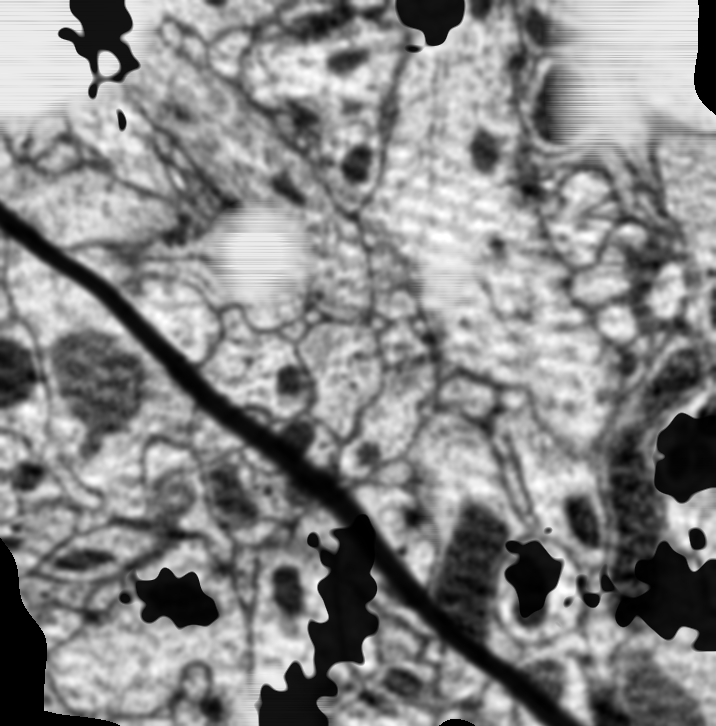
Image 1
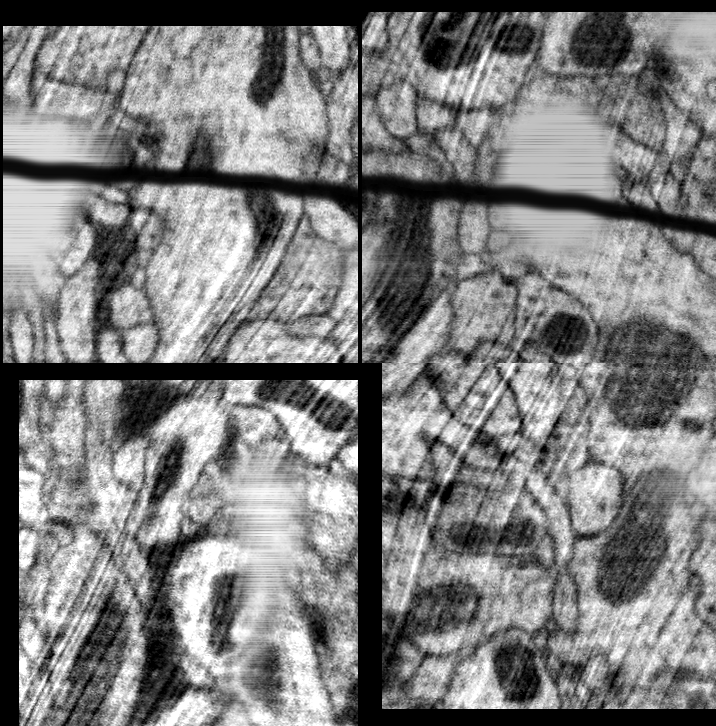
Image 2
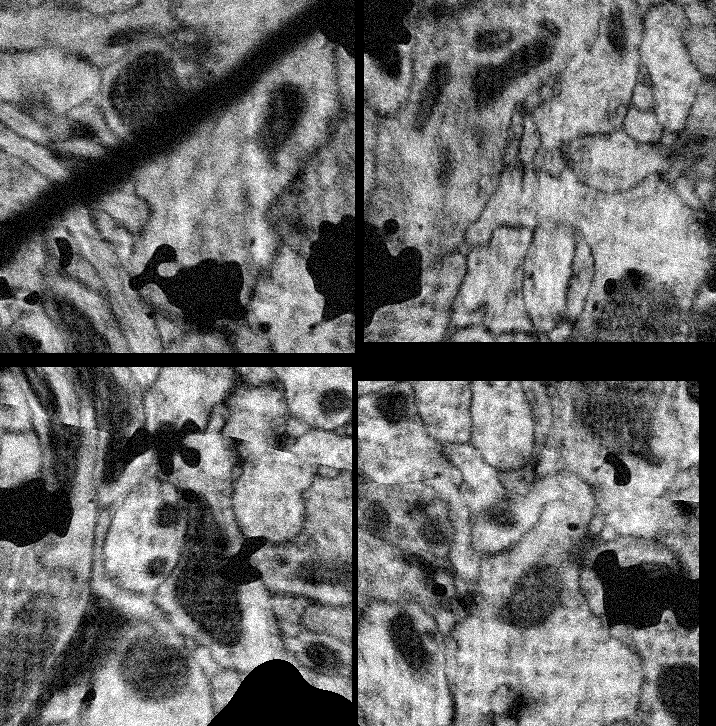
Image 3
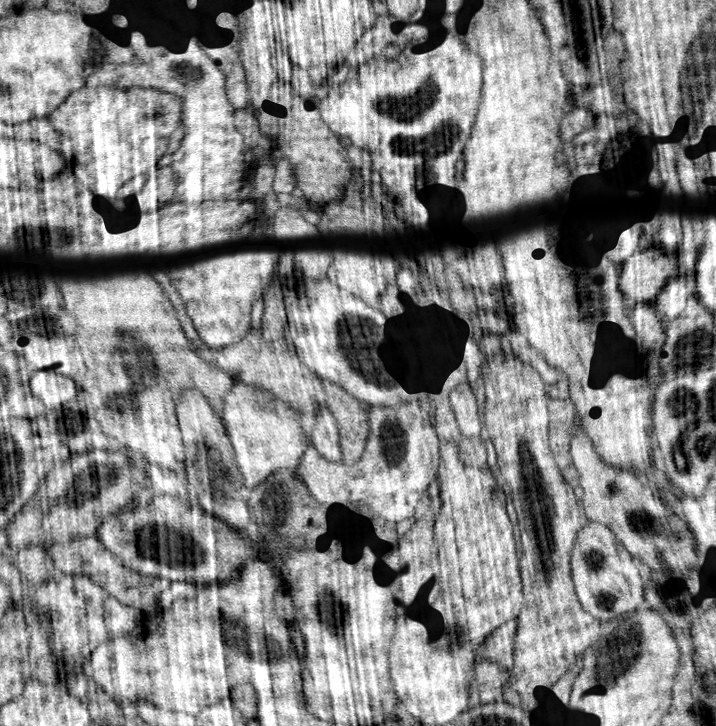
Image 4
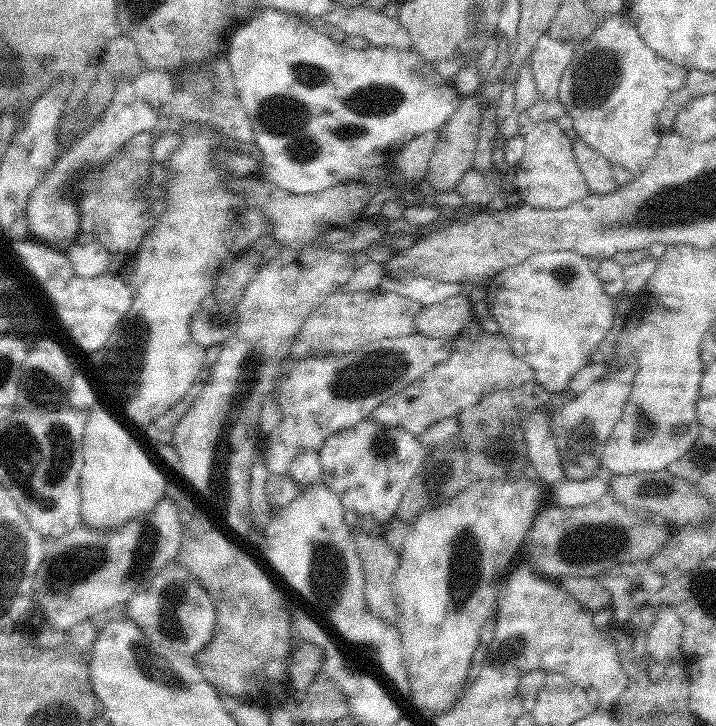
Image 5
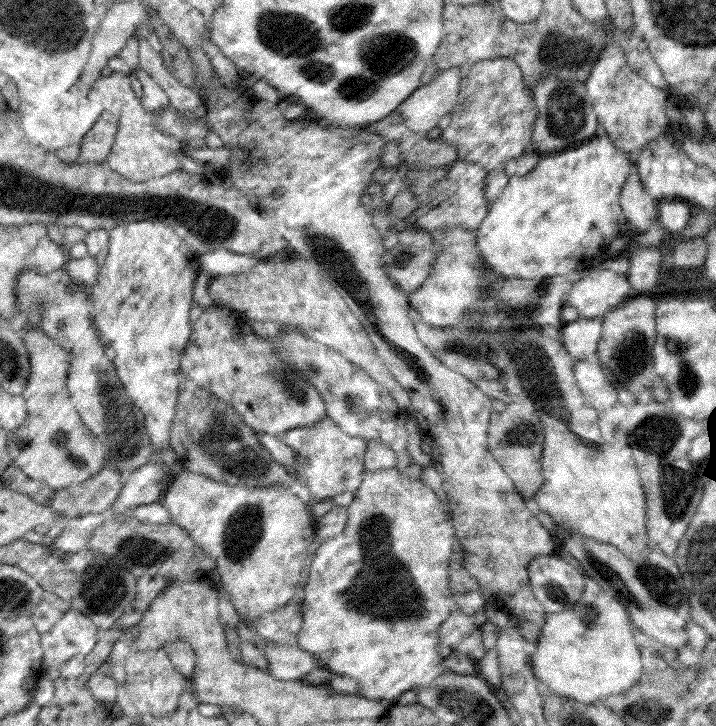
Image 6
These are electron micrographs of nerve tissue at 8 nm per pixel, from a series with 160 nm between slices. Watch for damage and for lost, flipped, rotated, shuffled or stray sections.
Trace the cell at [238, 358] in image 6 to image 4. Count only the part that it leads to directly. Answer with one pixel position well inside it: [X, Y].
[281, 370]

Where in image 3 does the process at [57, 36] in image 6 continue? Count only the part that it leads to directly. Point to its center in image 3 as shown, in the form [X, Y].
[673, 79]

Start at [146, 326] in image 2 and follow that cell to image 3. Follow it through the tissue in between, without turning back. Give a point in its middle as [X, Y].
[128, 209]

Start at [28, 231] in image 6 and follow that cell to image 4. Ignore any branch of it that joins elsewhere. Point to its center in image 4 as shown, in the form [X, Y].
[135, 348]

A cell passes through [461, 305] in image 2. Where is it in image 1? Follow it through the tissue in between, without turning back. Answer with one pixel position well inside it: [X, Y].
[252, 370]

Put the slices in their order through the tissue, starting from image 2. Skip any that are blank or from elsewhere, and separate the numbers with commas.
2, 3, 1, 4, 5, 6

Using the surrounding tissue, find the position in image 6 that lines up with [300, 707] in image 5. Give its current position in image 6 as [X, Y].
[459, 636]

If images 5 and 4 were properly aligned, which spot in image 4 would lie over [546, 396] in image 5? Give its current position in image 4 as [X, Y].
[227, 381]

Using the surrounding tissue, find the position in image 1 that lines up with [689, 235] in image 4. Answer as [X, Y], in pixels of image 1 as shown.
[663, 248]

